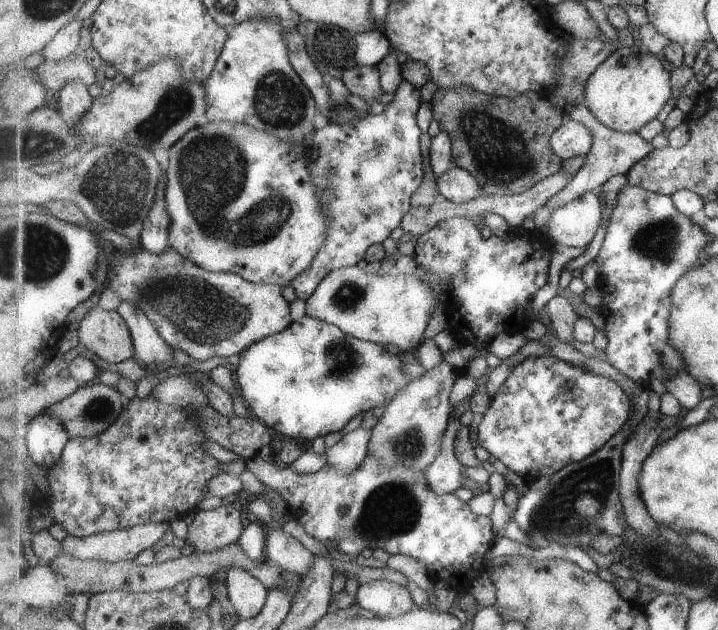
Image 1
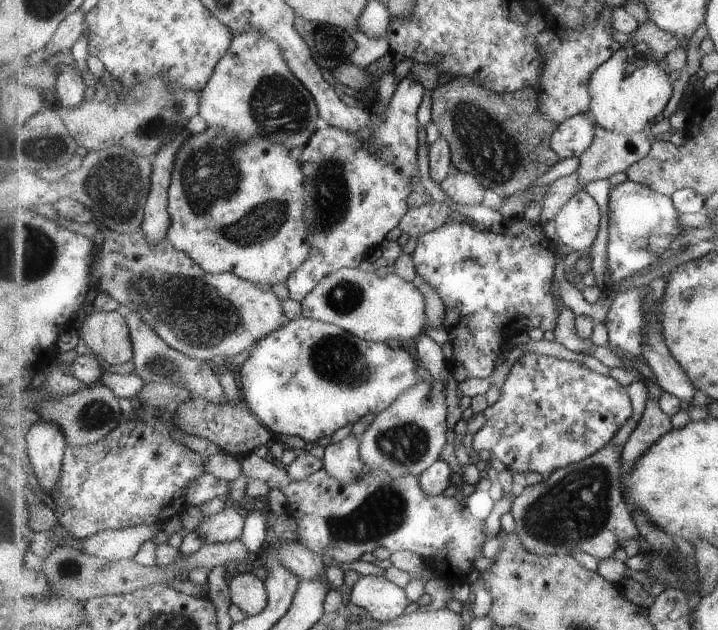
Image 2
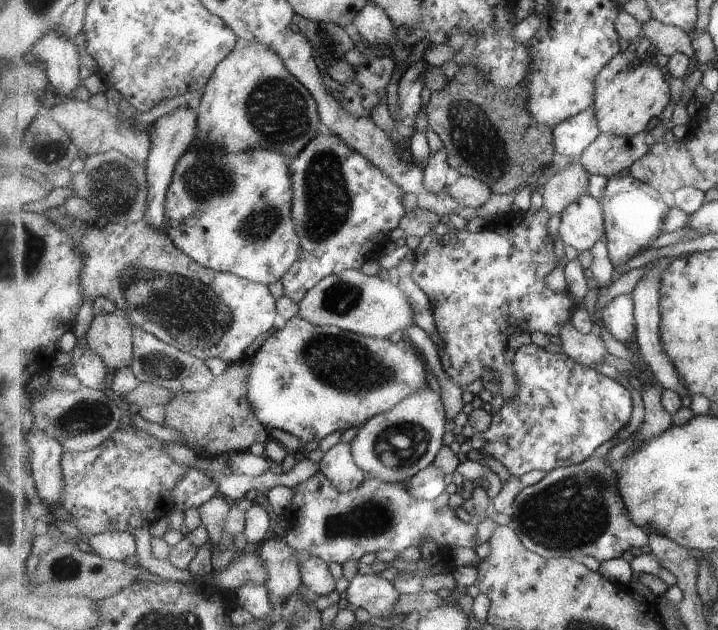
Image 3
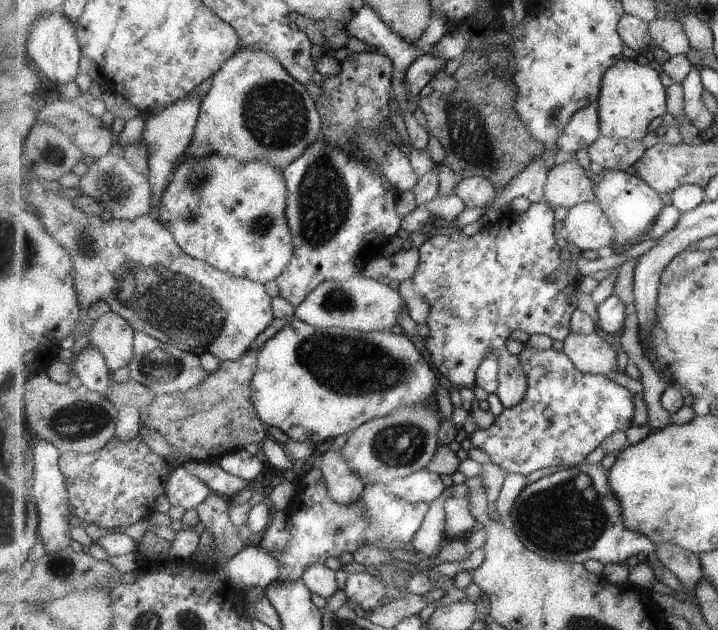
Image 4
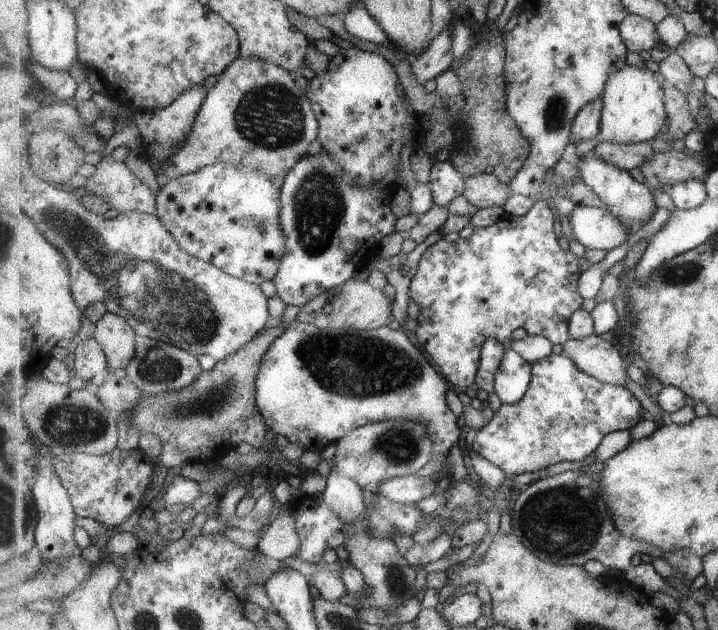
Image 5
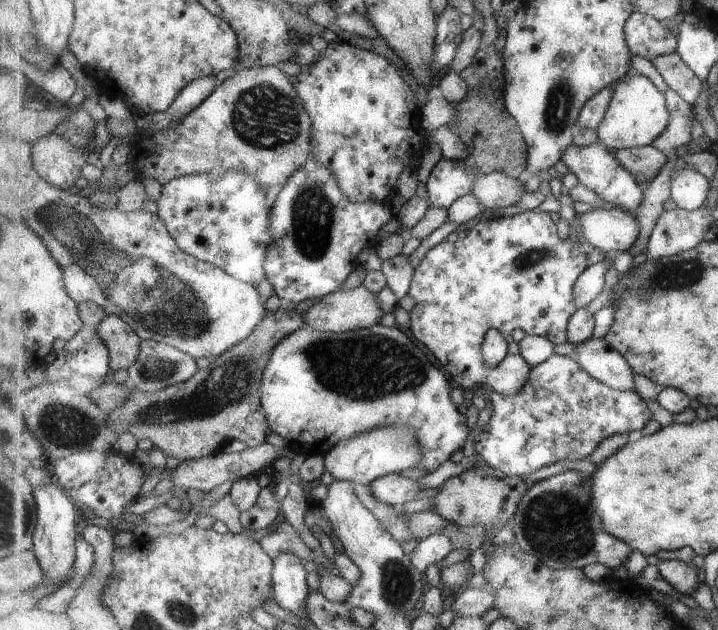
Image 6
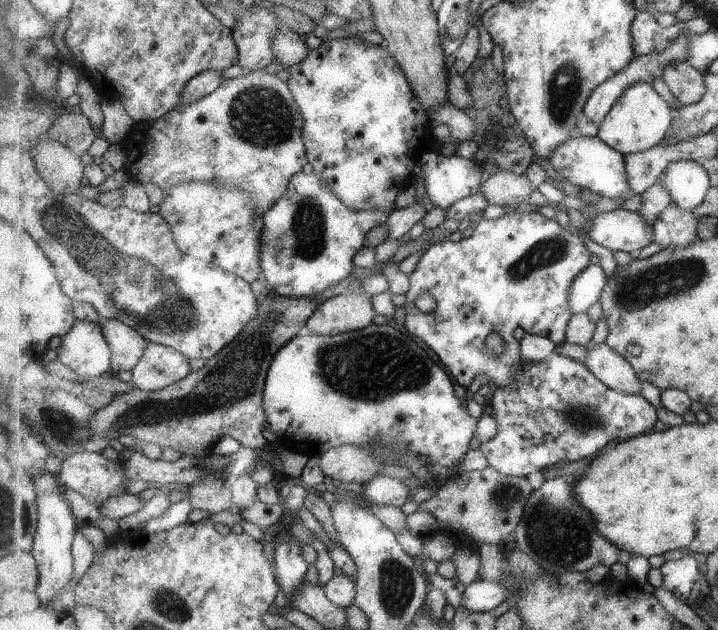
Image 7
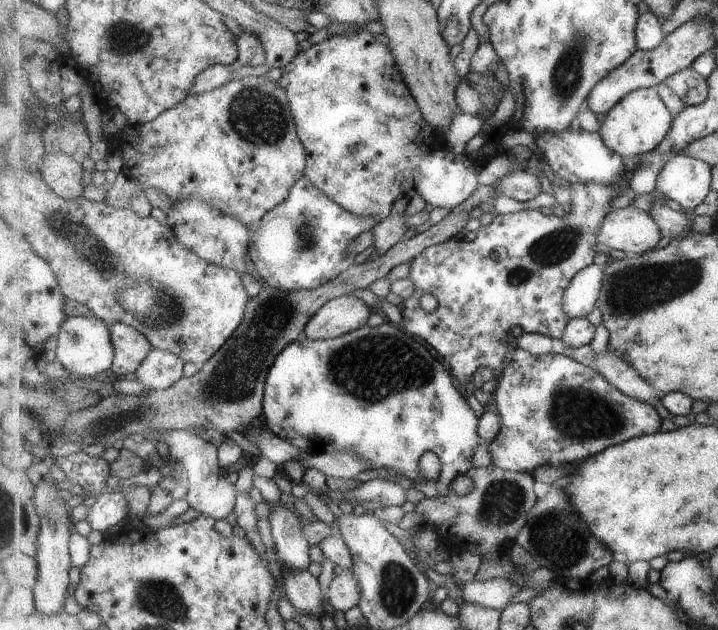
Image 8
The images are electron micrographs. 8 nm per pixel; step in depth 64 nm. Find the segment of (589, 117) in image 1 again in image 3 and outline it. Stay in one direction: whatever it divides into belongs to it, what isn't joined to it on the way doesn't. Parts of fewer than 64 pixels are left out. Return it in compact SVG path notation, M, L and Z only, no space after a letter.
M601 133L599 138L582 154L579 162L589 174L611 176L630 169L650 150L645 133L624 137Z

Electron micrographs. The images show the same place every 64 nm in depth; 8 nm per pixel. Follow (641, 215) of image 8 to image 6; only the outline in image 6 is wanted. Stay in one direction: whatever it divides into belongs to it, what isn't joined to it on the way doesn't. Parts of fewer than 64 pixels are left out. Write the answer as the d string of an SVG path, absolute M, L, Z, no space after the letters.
M604 208L580 215L583 237L609 254L627 252L639 238L637 215L625 210Z

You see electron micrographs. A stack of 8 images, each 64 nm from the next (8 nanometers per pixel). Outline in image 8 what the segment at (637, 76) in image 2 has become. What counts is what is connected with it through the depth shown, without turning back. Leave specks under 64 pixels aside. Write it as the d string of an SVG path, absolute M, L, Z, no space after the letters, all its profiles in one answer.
M653 87L635 90L620 100L606 114L600 133L607 143L607 148L618 152L627 160L656 150L673 127L674 113L666 105L666 101L659 98L656 87Z

